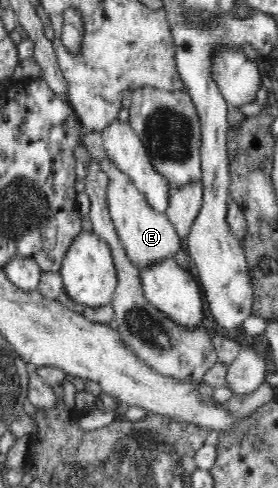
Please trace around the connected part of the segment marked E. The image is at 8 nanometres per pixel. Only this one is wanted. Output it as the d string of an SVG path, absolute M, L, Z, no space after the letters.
M106 157L97 162L97 169L108 176L108 185L105 186L105 203L108 204L109 216L132 265L137 268L156 262L160 258L174 258L181 249L182 238L177 234L176 228L165 213L152 210L148 200L132 183L131 177L119 169L111 158Z

